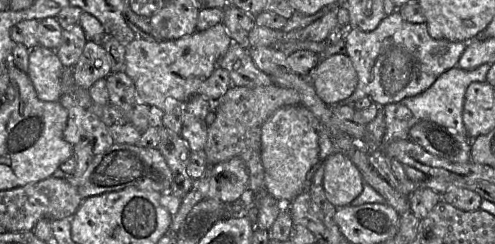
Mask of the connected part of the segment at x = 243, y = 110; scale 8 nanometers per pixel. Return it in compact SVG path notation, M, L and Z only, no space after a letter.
M231 82L231 87L227 90L227 92L213 104L216 112L216 119L208 127L208 137L203 149L207 156L209 165L215 166L216 164L228 161L234 157L239 157L244 161L249 176L247 193L266 192L265 171L261 158L262 127L278 108L288 105L301 105L300 95L293 89L284 88L275 83L268 86L248 88L243 86L234 86Z

